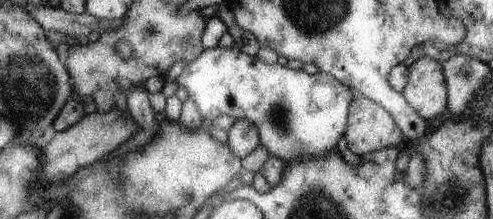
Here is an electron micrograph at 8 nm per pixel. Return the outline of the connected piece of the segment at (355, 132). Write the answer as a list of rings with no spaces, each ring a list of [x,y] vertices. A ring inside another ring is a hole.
[[[357,95],[348,107],[343,137],[347,148],[357,156],[396,147],[400,130],[392,116],[374,101]]]

